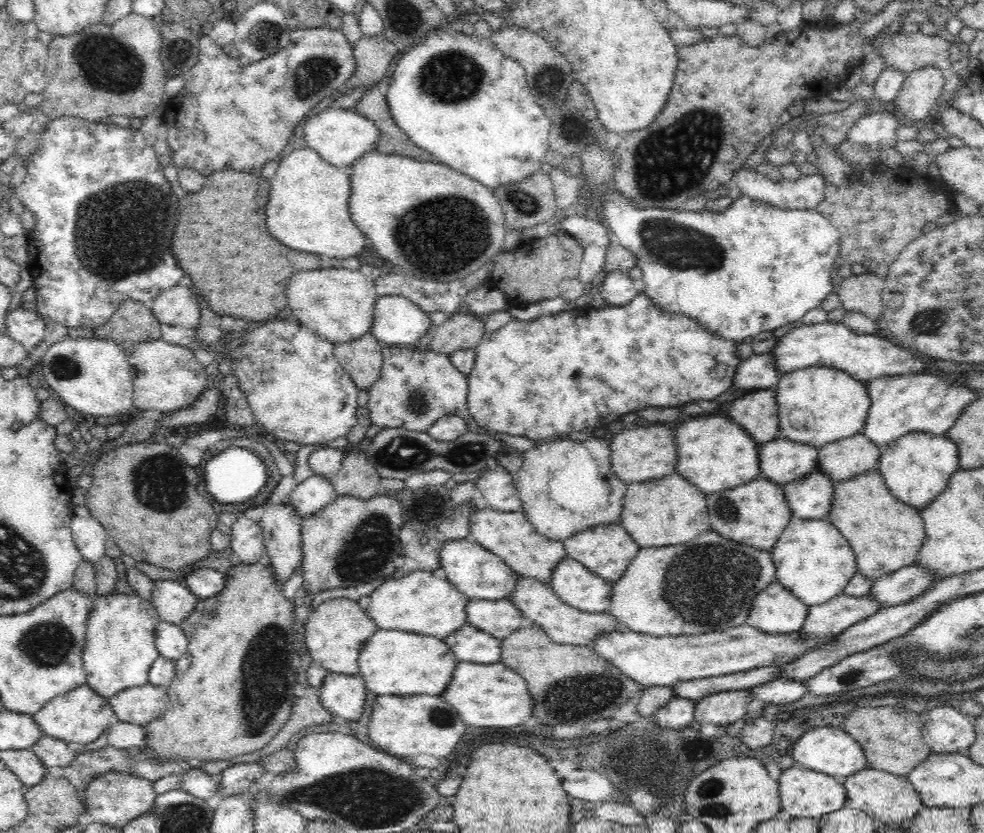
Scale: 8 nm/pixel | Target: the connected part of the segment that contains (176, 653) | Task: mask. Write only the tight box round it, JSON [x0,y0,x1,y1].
[155,620,188,661]

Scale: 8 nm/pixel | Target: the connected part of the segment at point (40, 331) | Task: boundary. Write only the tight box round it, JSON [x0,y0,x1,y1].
[5,307,48,352]

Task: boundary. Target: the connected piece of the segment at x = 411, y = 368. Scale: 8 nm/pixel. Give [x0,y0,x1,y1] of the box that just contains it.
[368,345,491,434]

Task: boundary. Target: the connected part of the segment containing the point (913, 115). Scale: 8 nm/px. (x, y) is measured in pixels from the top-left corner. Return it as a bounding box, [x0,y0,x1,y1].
[895,67,948,120]

